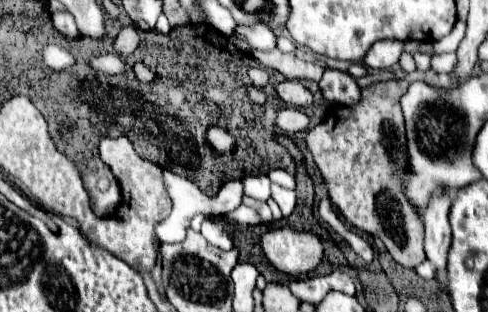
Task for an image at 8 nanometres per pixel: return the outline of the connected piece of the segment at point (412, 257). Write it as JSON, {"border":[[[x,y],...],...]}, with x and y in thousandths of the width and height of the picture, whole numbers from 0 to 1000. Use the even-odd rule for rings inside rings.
{"border":[[[816,253],[816,260],[770,266],[742,285],[738,324],[730,337],[701,343],[684,362],[689,375],[680,369],[672,375],[680,388],[660,388],[648,407],[631,413],[627,465],[635,490],[643,497],[643,516],[672,593],[680,657],[709,696],[709,708],[738,740],[779,760],[811,843],[828,856],[852,856],[873,830],[869,721],[861,689],[840,663],[840,651],[832,651],[832,631],[824,625],[820,574],[816,574],[820,548],[832,548],[832,433],[828,433],[820,311],[832,298],[836,272],[840,266],[832,253]]]}

